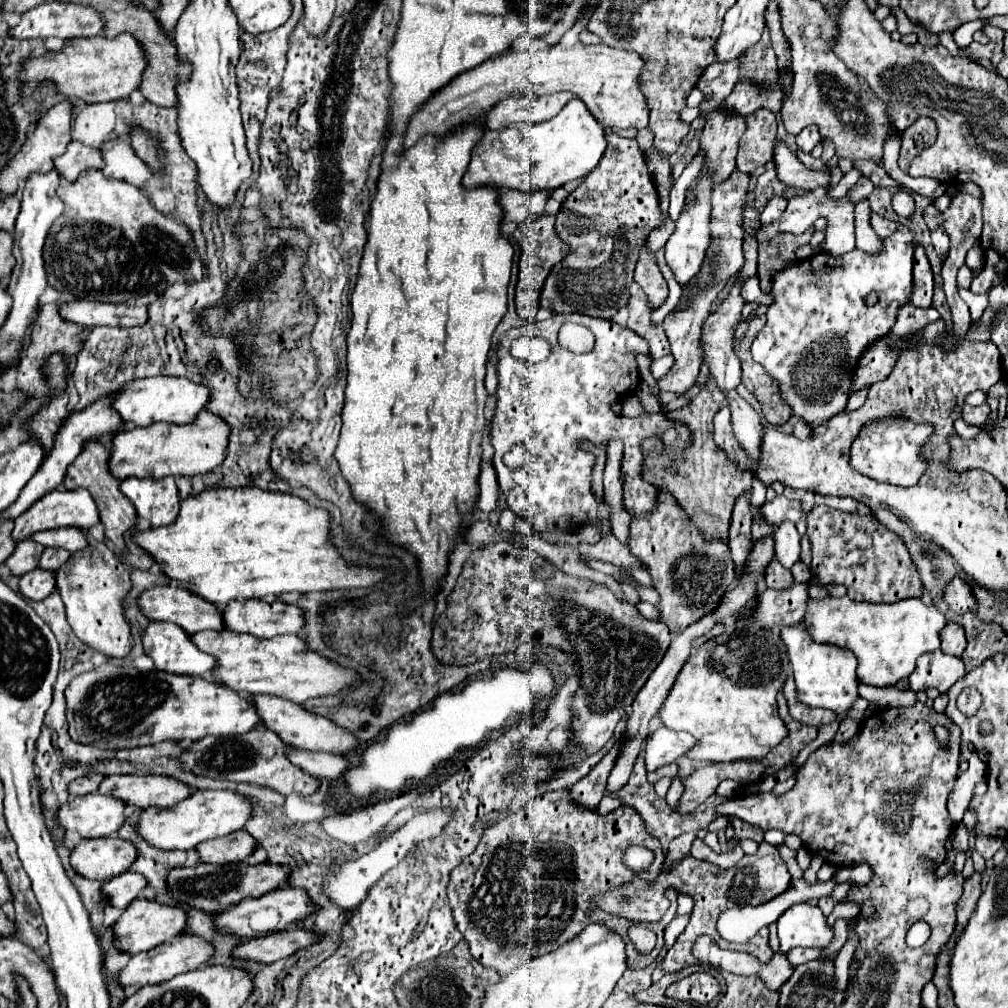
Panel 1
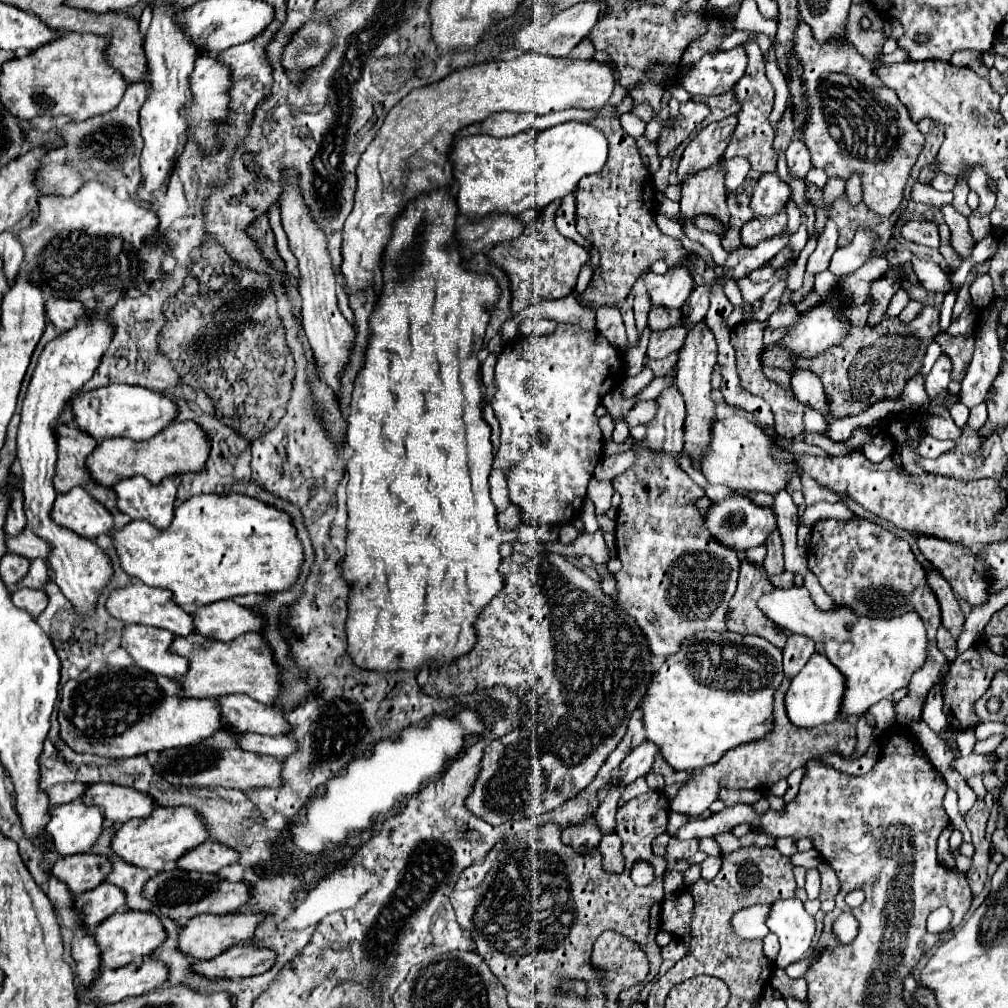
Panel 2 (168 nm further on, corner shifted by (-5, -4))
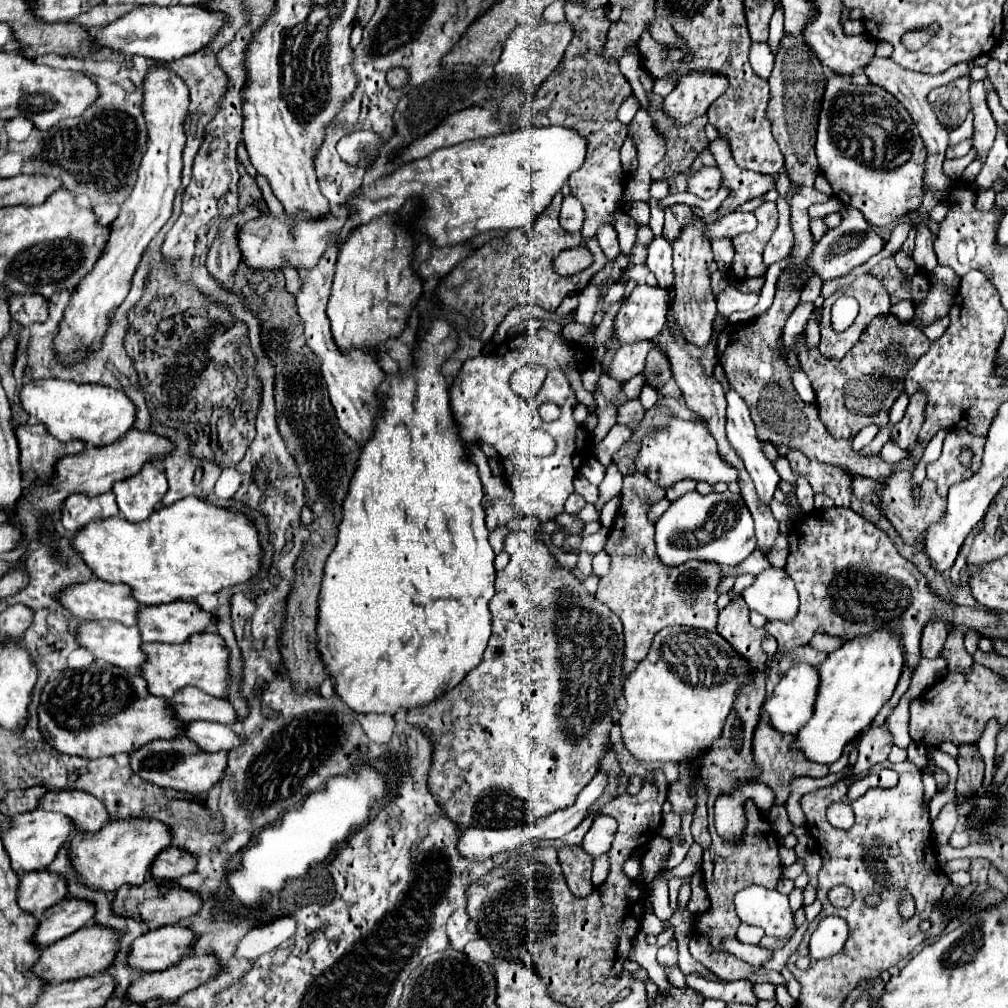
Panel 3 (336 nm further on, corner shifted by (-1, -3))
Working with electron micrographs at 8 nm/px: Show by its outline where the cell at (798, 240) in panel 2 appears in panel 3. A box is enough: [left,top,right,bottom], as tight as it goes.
[716,286,760,316]

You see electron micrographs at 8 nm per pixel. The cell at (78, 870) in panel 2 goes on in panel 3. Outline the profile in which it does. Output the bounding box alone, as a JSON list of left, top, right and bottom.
[18,870,68,914]

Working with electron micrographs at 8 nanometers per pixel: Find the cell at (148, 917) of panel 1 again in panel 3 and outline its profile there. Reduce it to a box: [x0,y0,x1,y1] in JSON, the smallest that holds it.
[34,926,122,984]

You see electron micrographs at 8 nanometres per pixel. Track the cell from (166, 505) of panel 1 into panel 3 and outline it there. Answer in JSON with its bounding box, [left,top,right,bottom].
[112,462,168,522]

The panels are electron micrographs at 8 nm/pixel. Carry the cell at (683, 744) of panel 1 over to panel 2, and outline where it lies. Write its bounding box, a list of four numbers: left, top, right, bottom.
[602,743,658,789]

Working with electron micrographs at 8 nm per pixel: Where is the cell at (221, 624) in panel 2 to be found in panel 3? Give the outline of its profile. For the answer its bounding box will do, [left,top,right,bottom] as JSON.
[140,602,218,642]

